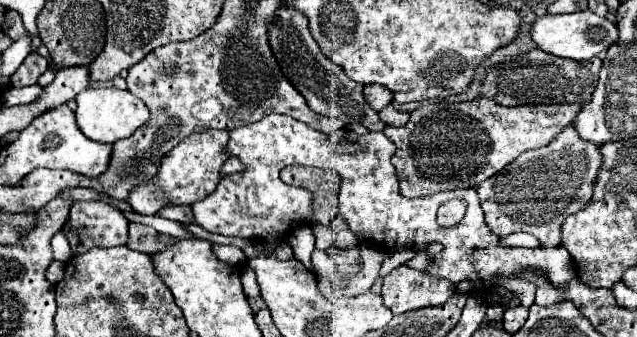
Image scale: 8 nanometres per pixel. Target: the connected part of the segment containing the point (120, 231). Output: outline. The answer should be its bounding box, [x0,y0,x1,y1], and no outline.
[62,201,128,255]

